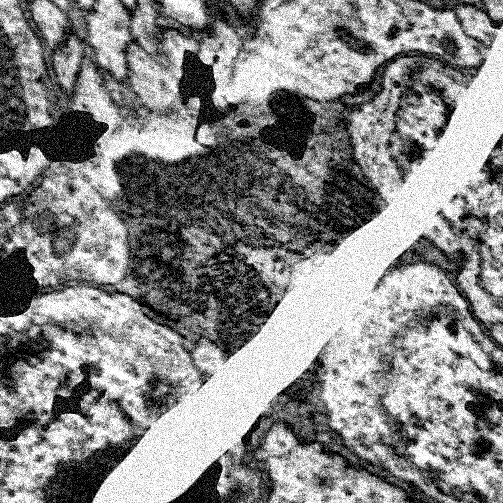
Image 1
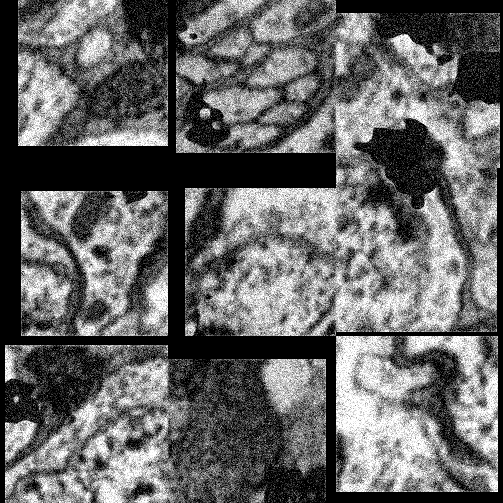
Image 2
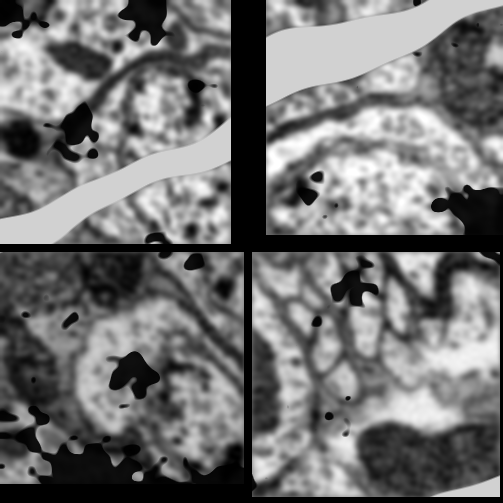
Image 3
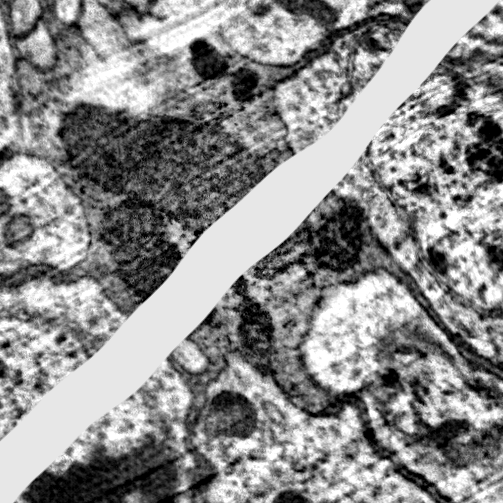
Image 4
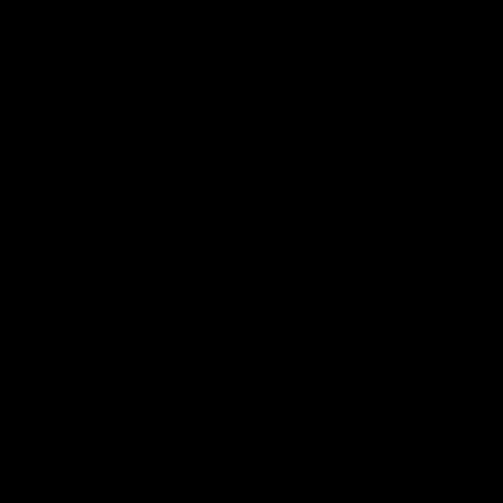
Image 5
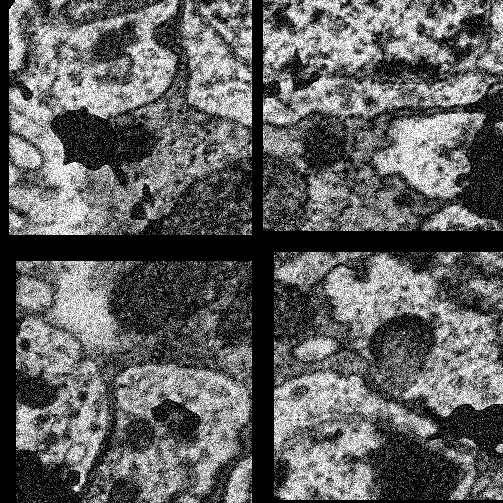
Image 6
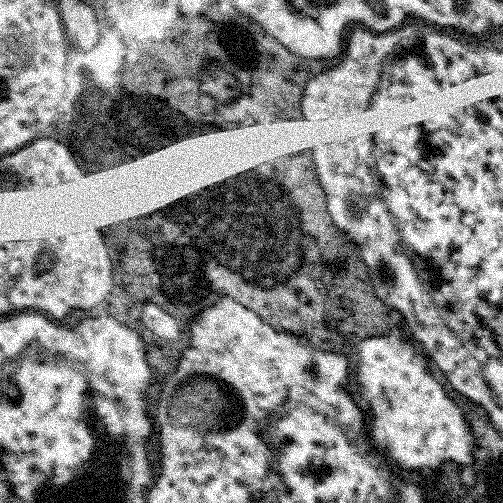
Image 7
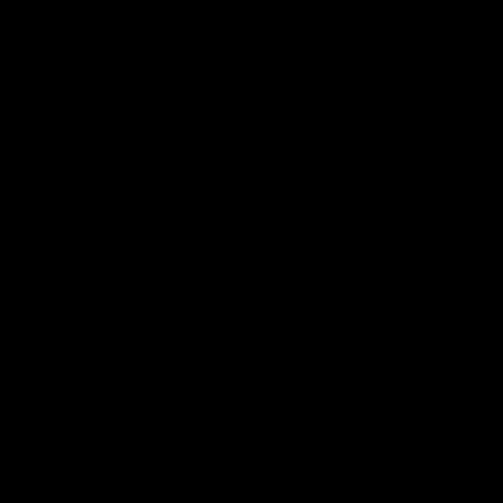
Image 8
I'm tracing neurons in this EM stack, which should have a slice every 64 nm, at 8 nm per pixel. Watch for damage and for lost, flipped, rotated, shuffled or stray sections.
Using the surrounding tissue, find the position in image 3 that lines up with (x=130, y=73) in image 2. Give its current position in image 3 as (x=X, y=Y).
(x=11, y=371)

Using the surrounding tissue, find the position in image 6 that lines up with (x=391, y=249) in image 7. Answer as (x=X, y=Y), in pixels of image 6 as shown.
(x=341, y=95)

